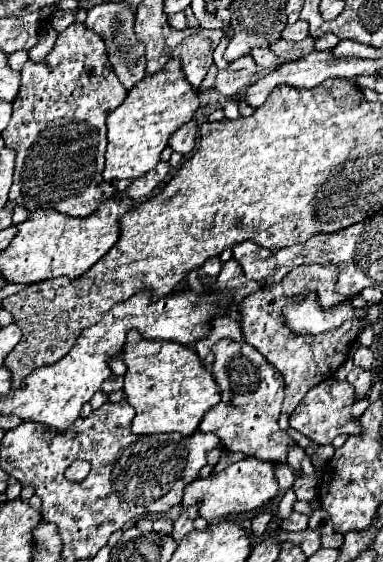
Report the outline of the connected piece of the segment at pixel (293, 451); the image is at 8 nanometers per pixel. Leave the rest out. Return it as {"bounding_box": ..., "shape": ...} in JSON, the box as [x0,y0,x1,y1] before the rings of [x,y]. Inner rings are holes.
{"bounding_box":[287,444,305,476],"shape":[[[293,444],[289,446],[289,454],[287,454],[287,462],[297,470],[297,476],[301,476],[301,468],[299,468],[299,462],[301,458],[305,456],[305,450],[299,446],[299,444]]]}

